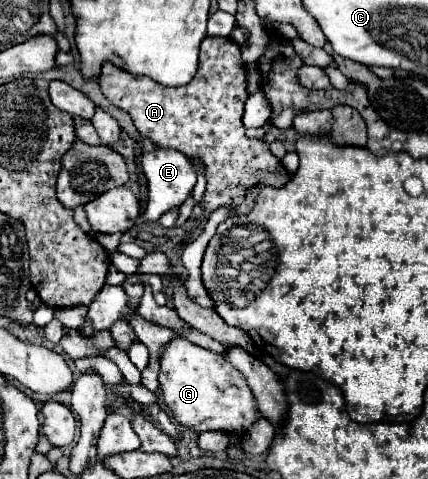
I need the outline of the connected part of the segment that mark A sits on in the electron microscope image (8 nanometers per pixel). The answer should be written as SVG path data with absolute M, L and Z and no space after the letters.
M209 36L201 42L201 46L203 48L199 54L197 76L187 86L165 88L147 76L131 76L127 72L115 68L109 62L103 64L103 68L101 68L99 86L105 94L105 98L113 106L125 110L131 116L135 128L139 130L139 134L143 138L151 140L157 148L179 150L187 158L199 160L203 164L205 178L207 178L207 190L205 190L205 196L201 202L205 220L209 218L211 212L215 212L221 206L229 208L233 216L241 216L241 214L247 214L255 206L255 200L265 186L277 188L281 184L287 184L291 174L281 164L281 160L269 152L267 142L251 142L245 136L241 118L243 118L243 104L249 94L247 94L247 64L241 60L241 46L229 38L209 38Z

